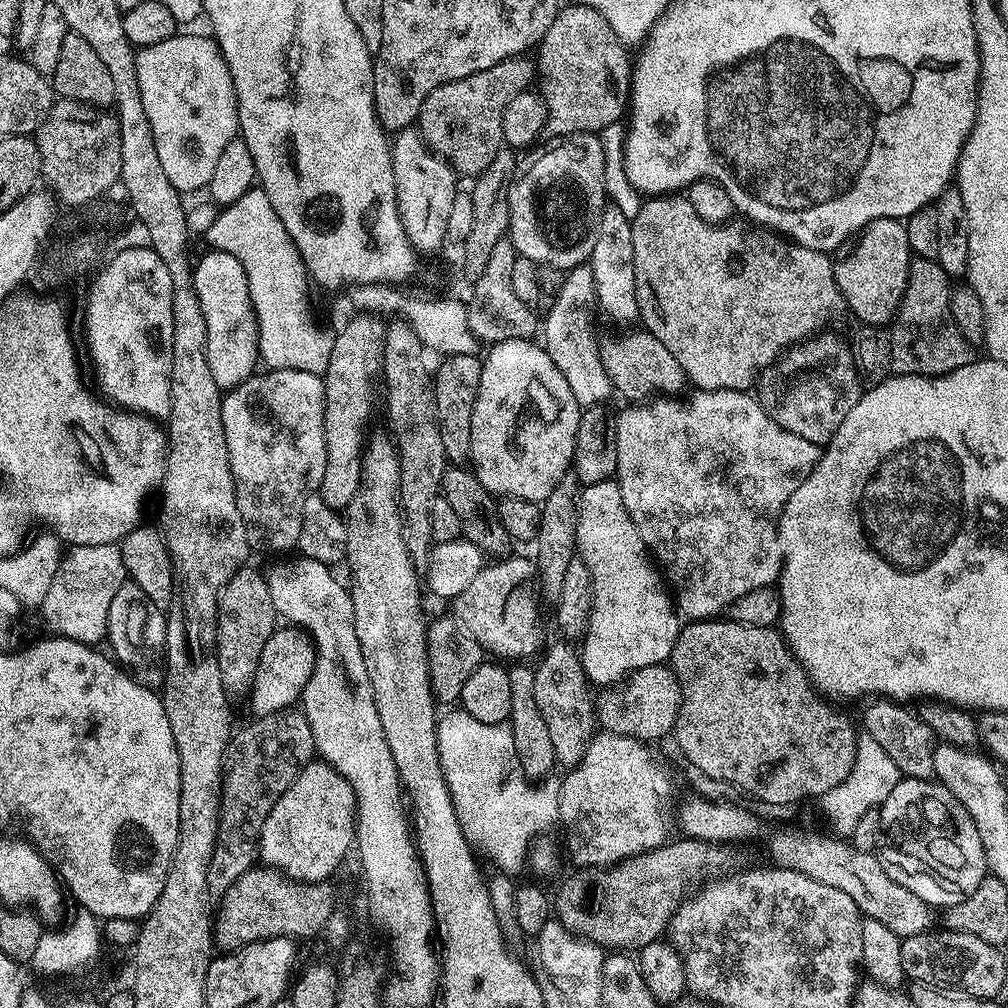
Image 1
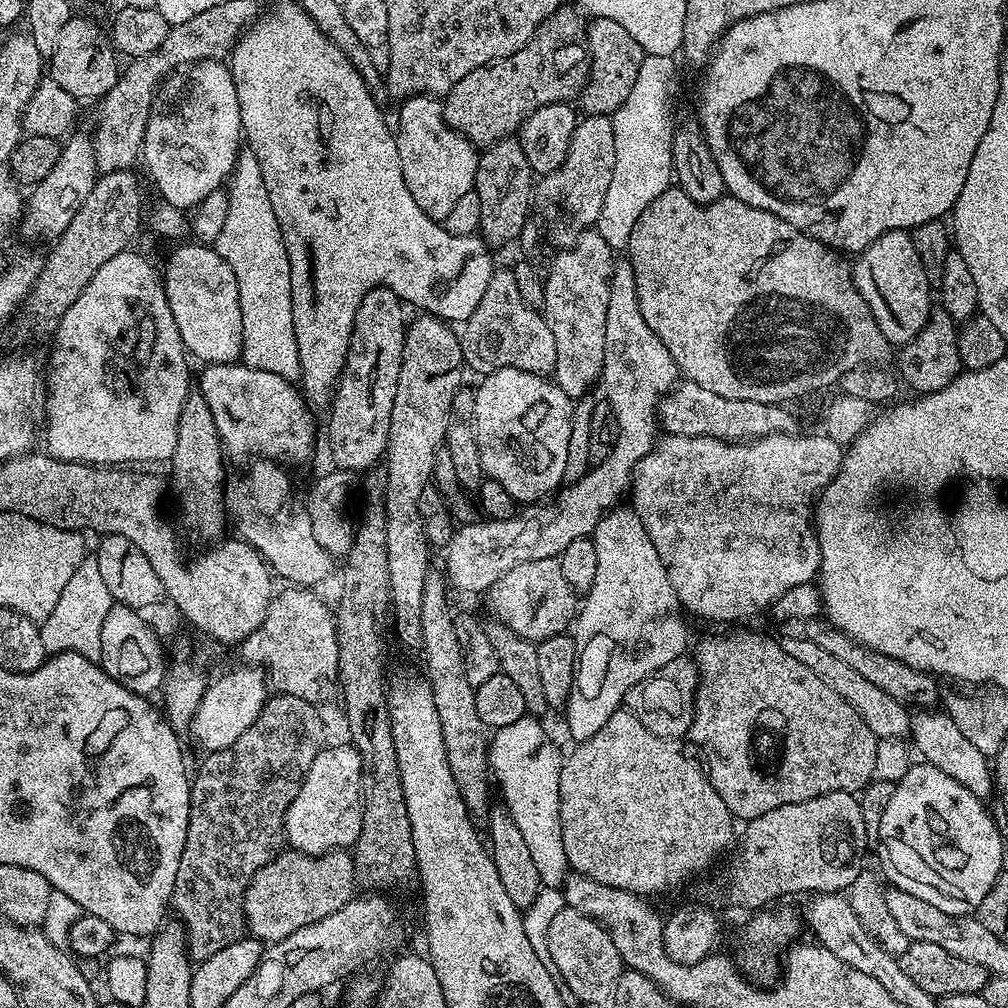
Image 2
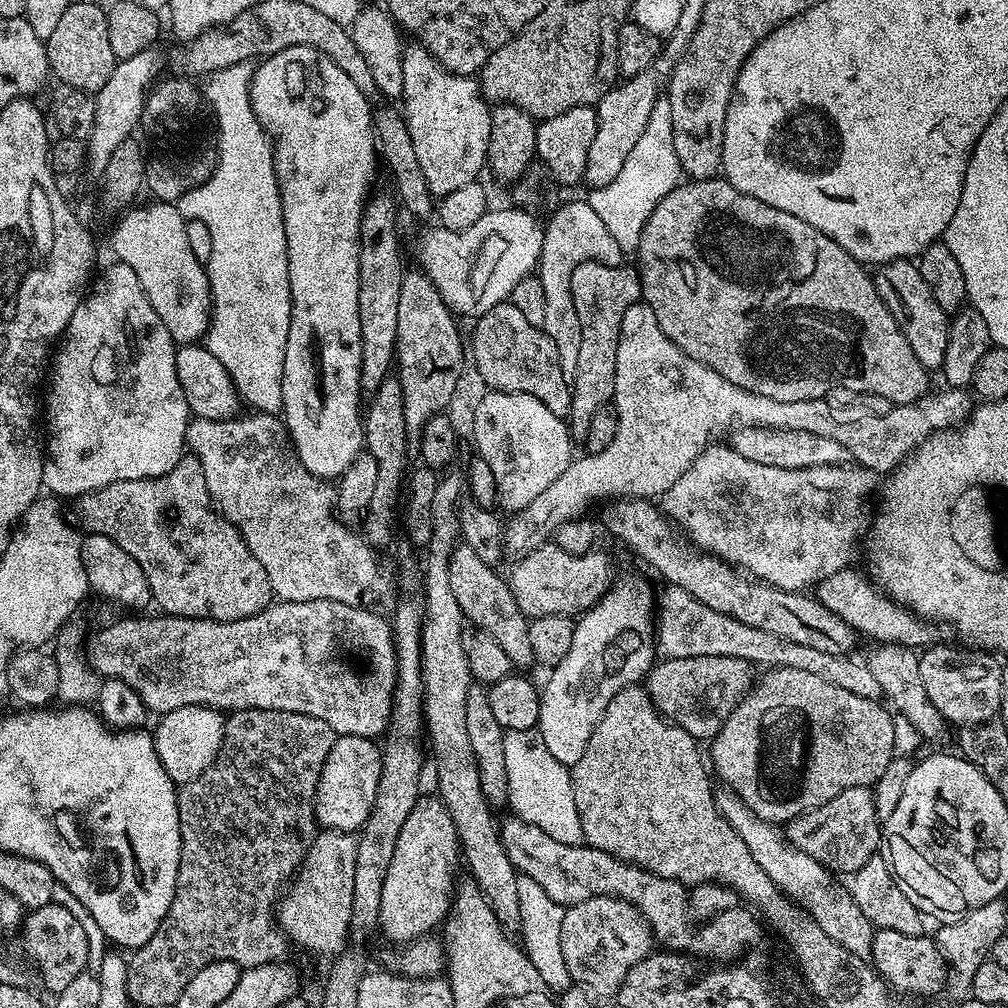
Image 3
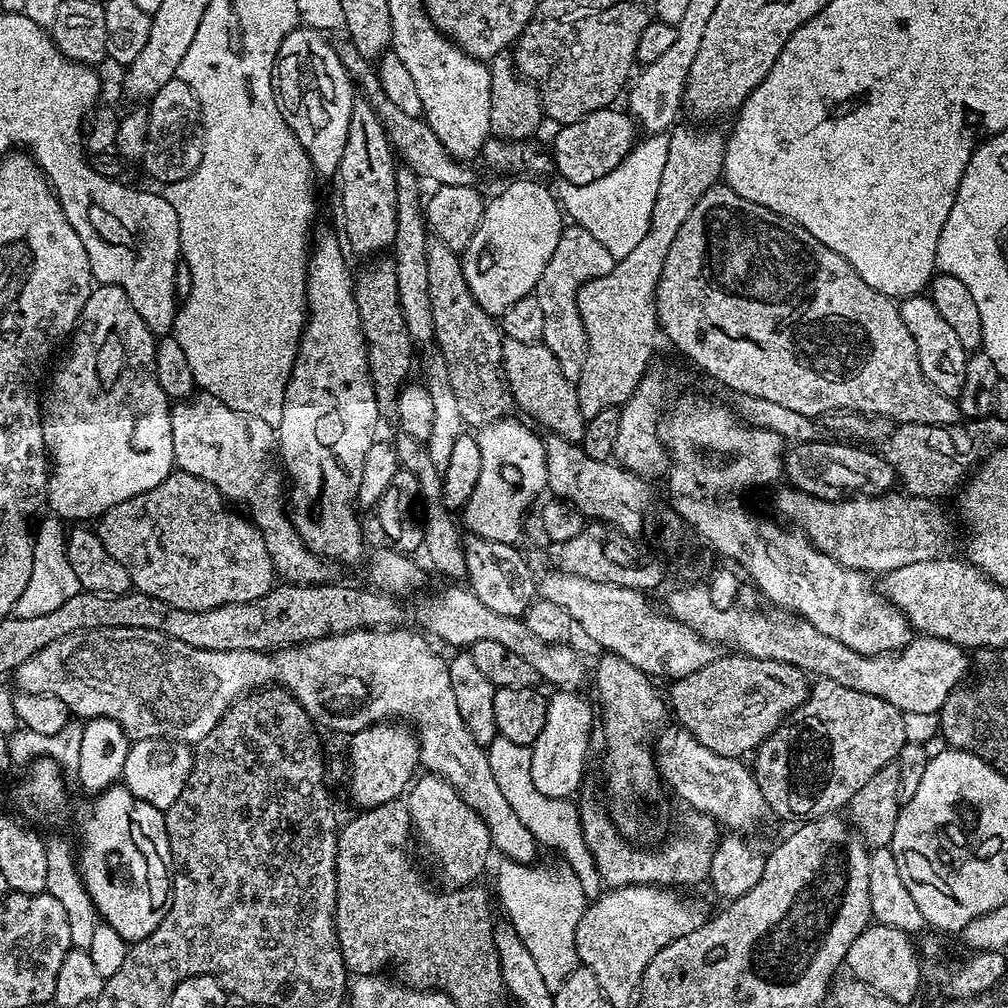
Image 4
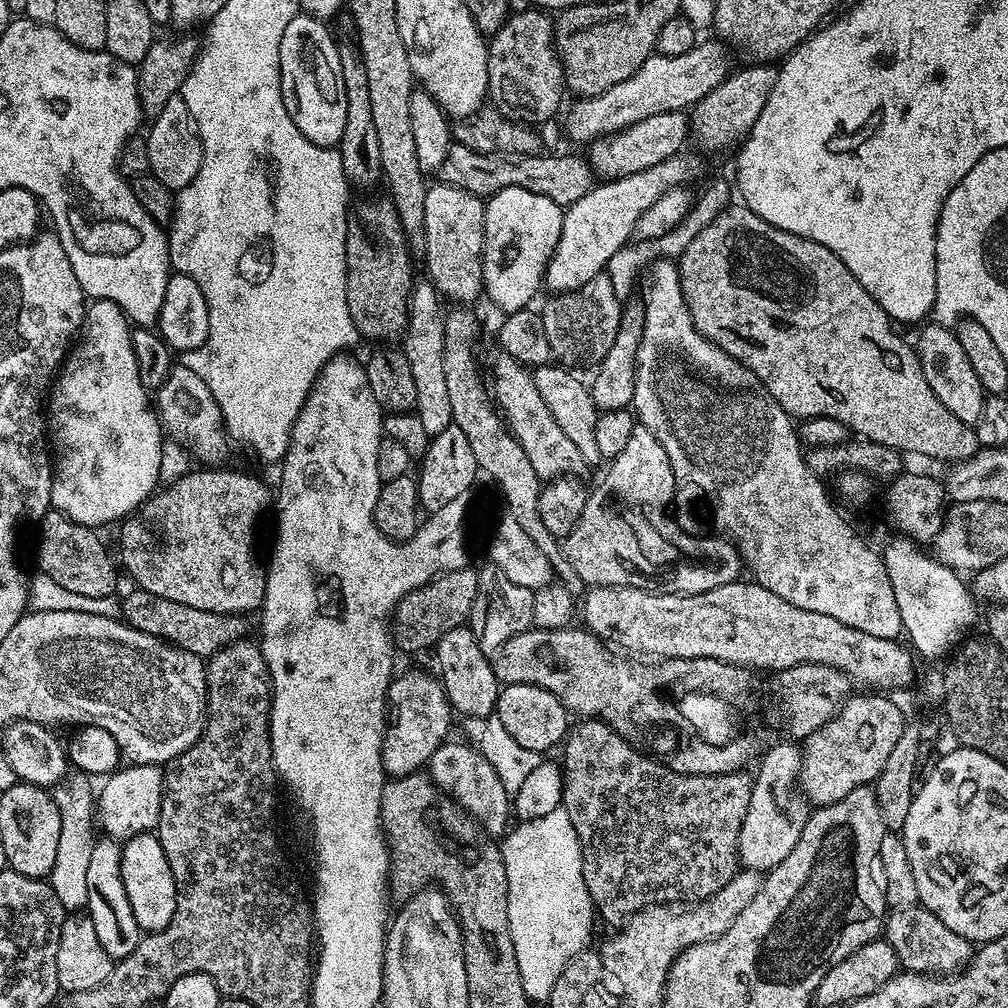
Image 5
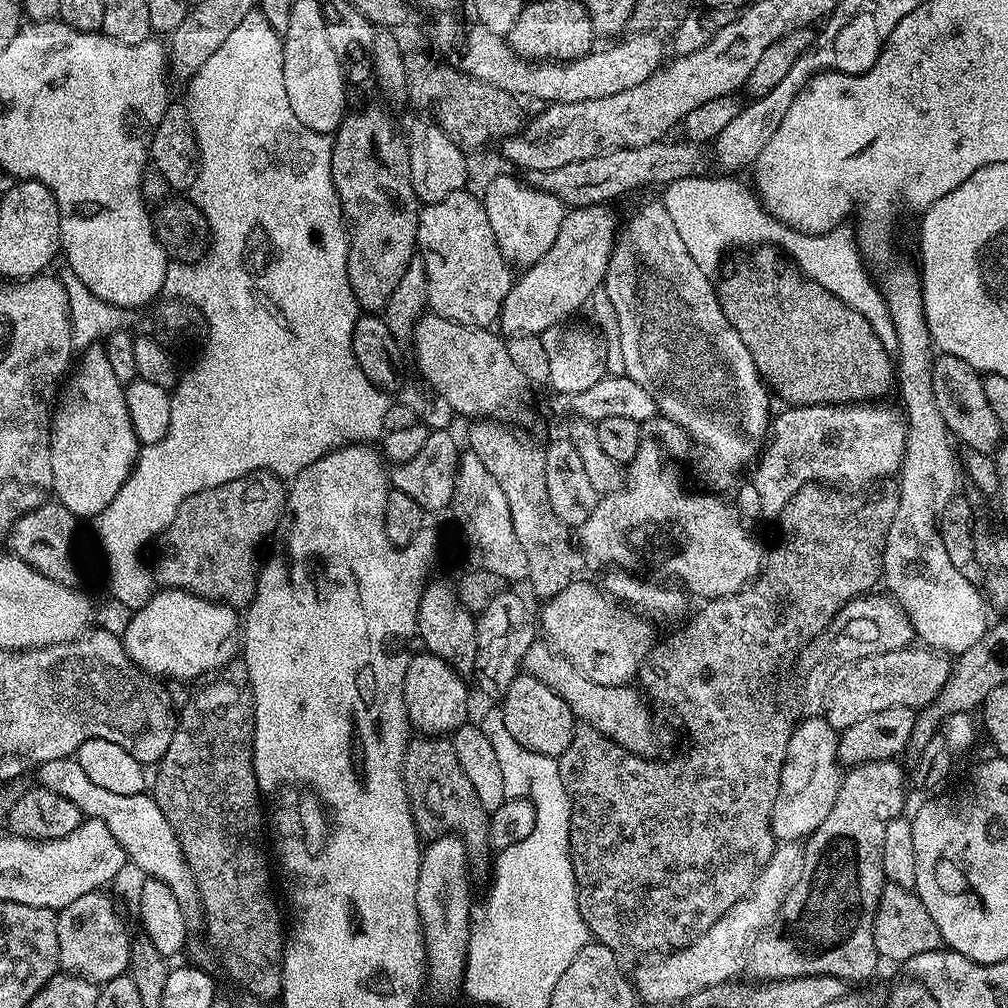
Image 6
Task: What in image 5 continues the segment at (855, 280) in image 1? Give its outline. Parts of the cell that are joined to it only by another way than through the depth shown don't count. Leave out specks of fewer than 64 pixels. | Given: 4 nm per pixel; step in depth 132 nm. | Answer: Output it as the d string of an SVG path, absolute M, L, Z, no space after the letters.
M928 322L920 330L920 337L914 340L914 347L916 356L920 359L922 374L926 374L926 382L930 382L930 390L934 390L938 402L942 402L942 406L946 406L946 410L950 410L954 418L975 426L978 418L982 418L986 393L982 382L978 382L978 374L974 374L966 353L962 350L962 342L958 342L951 327L943 324Z

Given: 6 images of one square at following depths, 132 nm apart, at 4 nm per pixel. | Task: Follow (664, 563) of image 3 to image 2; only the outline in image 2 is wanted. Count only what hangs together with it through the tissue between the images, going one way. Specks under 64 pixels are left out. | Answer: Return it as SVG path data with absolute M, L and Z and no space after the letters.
M816 618L807 621L807 639L818 642L818 646L822 646L822 650L828 651L829 654L834 654L834 658L838 658L838 662L846 662L846 666L850 666L850 670L858 670L858 674L862 674L862 678L866 678L866 682L874 682L874 686L878 686L878 690L886 690L886 694L890 694L890 698L894 698L899 704L905 706L917 704L915 706L917 709L932 710L941 703L942 692L941 689L936 689L938 680L933 673L923 672L914 666L906 666L906 662L893 656L878 654L874 650L854 642L833 624L827 622L819 624L820 622Z

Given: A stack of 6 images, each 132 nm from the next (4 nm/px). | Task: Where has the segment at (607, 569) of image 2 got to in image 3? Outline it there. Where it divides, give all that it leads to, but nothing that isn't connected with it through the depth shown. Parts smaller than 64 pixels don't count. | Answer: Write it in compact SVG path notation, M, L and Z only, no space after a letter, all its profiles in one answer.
M628 576L625 580L617 579L608 593L587 612L576 620L574 642L570 642L570 650L562 662L547 673L548 685L543 685L540 693L540 723L538 731L546 750L554 754L554 758L569 766L582 758L582 750L586 750L586 742L590 742L590 734L594 734L594 726L602 718L606 706L622 690L639 685L654 667L658 649L654 635L654 588L636 576Z

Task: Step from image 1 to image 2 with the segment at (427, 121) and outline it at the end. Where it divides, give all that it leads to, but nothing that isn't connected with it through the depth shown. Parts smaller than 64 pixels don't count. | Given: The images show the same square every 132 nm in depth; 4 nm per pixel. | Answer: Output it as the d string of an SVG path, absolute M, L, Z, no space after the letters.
M561 6L557 12L550 14L550 18L546 18L546 22L538 26L538 30L534 30L526 46L514 50L514 54L506 58L494 60L478 70L470 70L470 74L466 74L462 82L455 84L442 100L444 121L455 132L475 144L477 149L483 150L489 144L509 139L534 110L547 104L563 104L579 97L580 90L588 78L589 63L585 17L575 7Z

